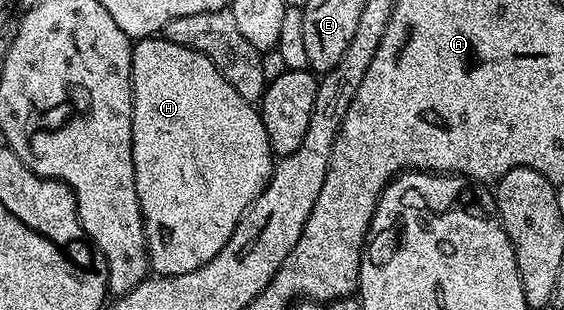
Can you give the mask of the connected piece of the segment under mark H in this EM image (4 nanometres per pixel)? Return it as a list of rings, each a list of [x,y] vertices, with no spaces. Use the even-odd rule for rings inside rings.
[[[163,36],[139,39],[132,47],[132,155],[134,156],[134,184],[140,201],[140,211],[144,221],[144,235],[148,245],[148,264],[157,275],[171,276],[190,272],[194,268],[202,268],[218,252],[222,252],[222,244],[230,240],[240,217],[247,212],[248,206],[264,191],[266,184],[272,179],[274,155],[270,148],[270,140],[266,136],[266,128],[260,119],[260,111],[253,103],[242,100],[232,85],[218,72],[216,65],[205,54],[194,52],[190,48],[182,48],[168,41]]]

